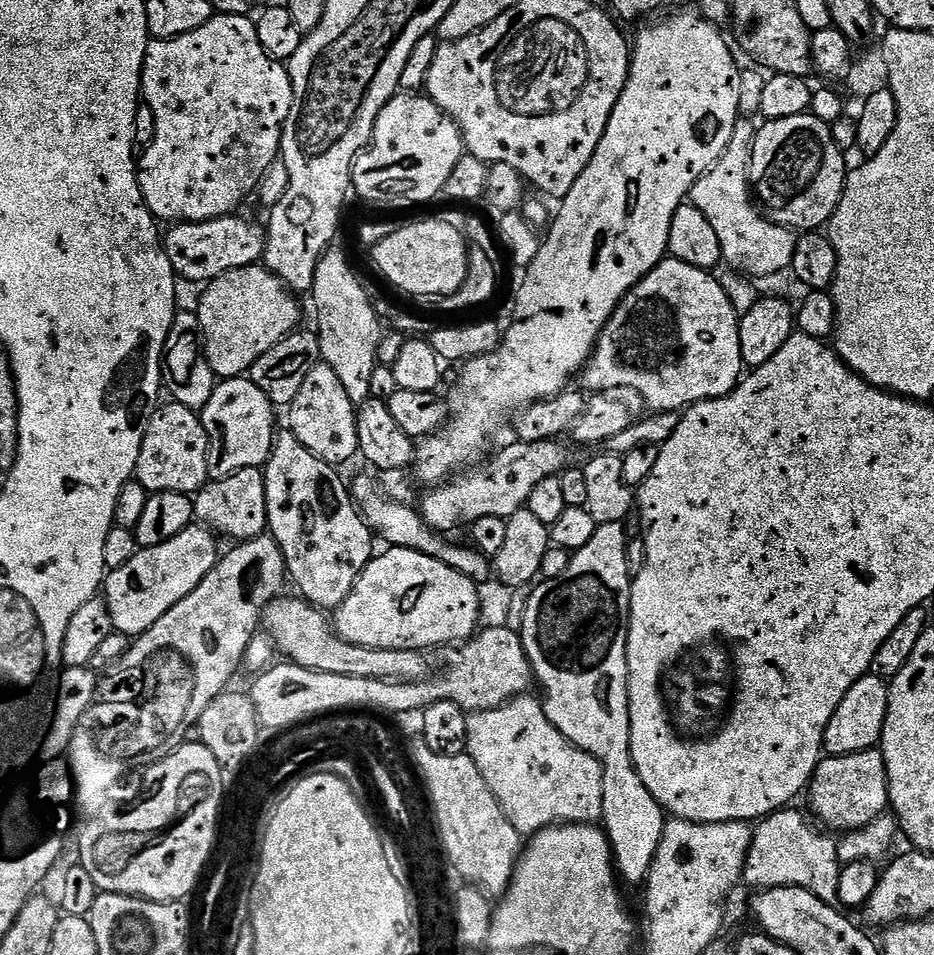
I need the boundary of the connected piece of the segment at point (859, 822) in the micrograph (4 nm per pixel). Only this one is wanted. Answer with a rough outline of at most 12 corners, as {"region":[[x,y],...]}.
{"region":[[884,755],[821,759],[811,815],[843,834],[889,807]]}

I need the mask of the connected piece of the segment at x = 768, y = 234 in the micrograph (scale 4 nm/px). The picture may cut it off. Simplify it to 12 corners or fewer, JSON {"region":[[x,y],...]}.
{"region":[[737,119],[730,146],[691,190],[749,278],[791,269],[797,233],[773,224],[748,182],[757,125]]}

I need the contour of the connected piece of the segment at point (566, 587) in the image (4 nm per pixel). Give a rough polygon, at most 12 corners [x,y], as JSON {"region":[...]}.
{"region":[[625,525],[533,587],[520,627],[546,718],[602,766],[619,879],[666,813],[630,754]]}

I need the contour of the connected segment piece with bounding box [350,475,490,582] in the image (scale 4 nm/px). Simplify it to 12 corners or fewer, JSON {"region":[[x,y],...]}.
{"region":[[377,477],[351,481],[353,501],[385,545],[440,560],[477,582],[490,560],[391,500]]}

